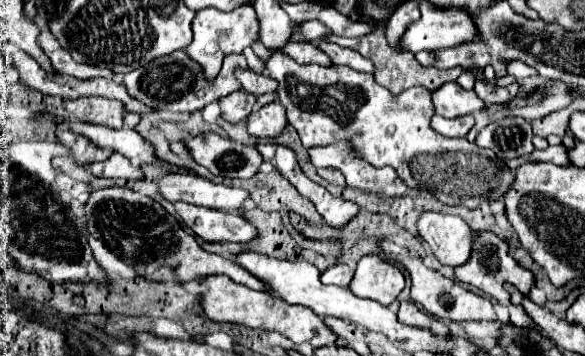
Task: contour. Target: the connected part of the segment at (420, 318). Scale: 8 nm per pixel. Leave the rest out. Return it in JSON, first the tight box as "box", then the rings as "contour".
{"box":[397,301,449,337],"contour":[[[401,301],[397,317],[403,325],[421,325],[421,329],[433,329],[433,333],[445,333],[445,337],[449,337],[449,329],[445,323],[419,311],[419,307],[413,305],[411,301]]]}

